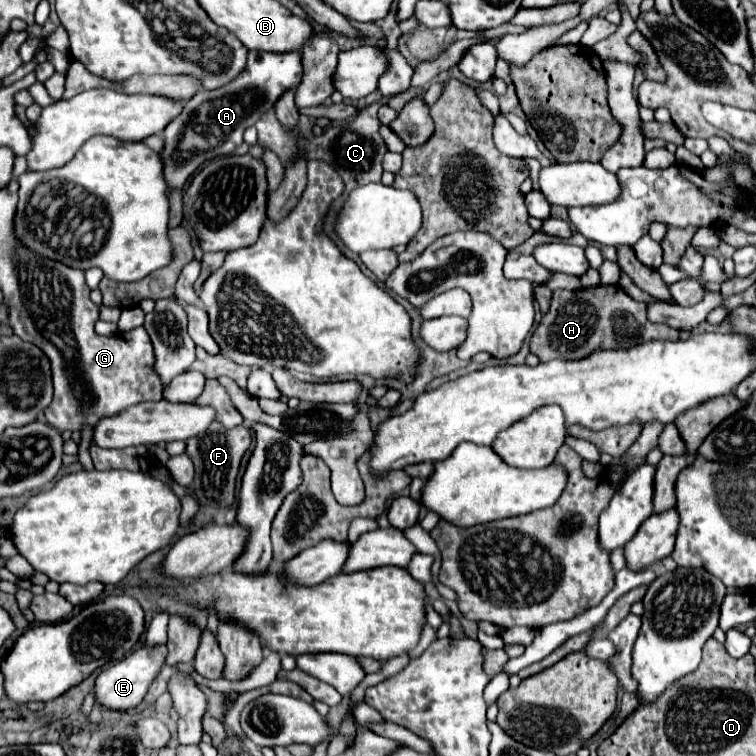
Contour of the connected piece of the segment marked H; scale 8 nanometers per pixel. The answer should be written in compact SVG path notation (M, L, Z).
M596 286L596 288L582 288L576 292L570 290L556 290L552 294L550 310L538 324L536 332L530 338L530 352L540 358L540 362L550 360L580 360L596 350L612 350L612 348L628 348L638 346L640 342L650 340L678 340L678 332L666 324L654 324L646 318L646 304L632 300L620 286Z

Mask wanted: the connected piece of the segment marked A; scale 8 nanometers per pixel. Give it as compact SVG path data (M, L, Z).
M250 50L246 70L240 74L240 78L212 92L210 90L196 92L186 102L182 114L174 118L164 130L166 148L162 152L162 162L164 178L170 190L176 188L182 190L190 174L200 164L218 156L220 146L224 146L224 156L230 156L242 144L244 130L248 126L254 126L262 114L272 110L284 92L294 90L300 84L300 78L302 78L302 54L298 50L296 54L268 54Z

